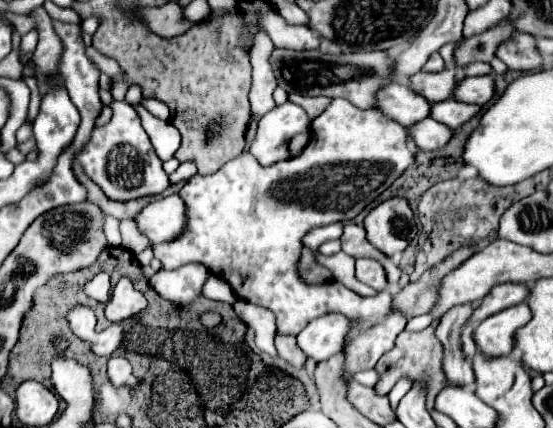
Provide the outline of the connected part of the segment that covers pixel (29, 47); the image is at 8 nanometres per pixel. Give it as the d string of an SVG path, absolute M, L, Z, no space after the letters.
M31 30L31 32L27 32L27 34L21 38L19 58L25 58L27 54L35 52L35 46L37 46L37 32L35 32L35 30Z

